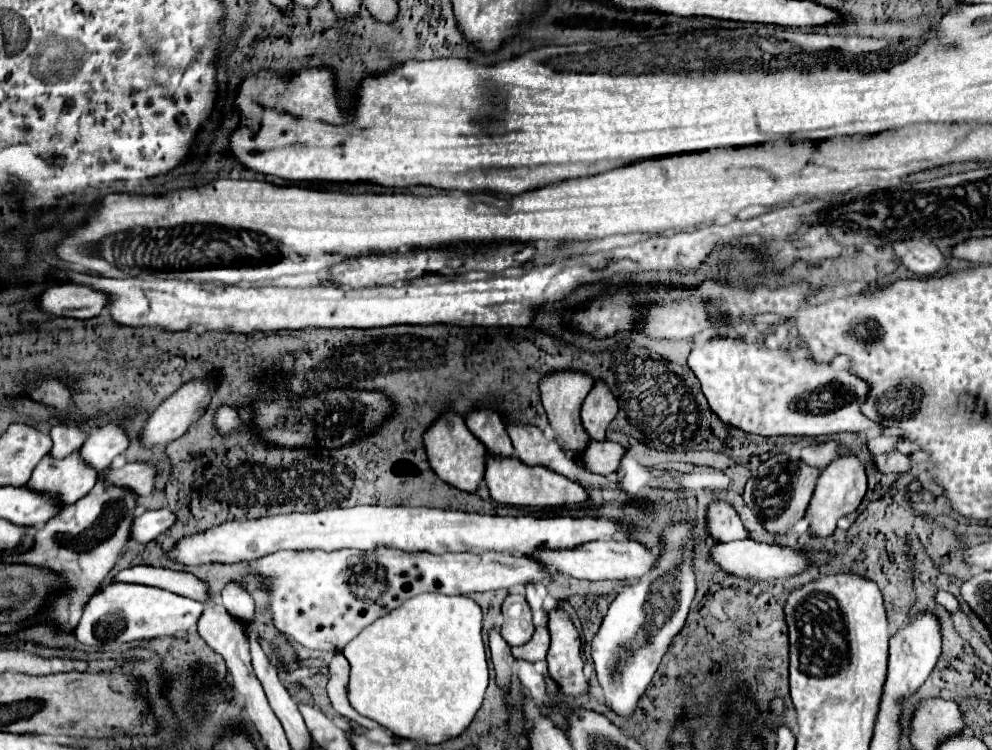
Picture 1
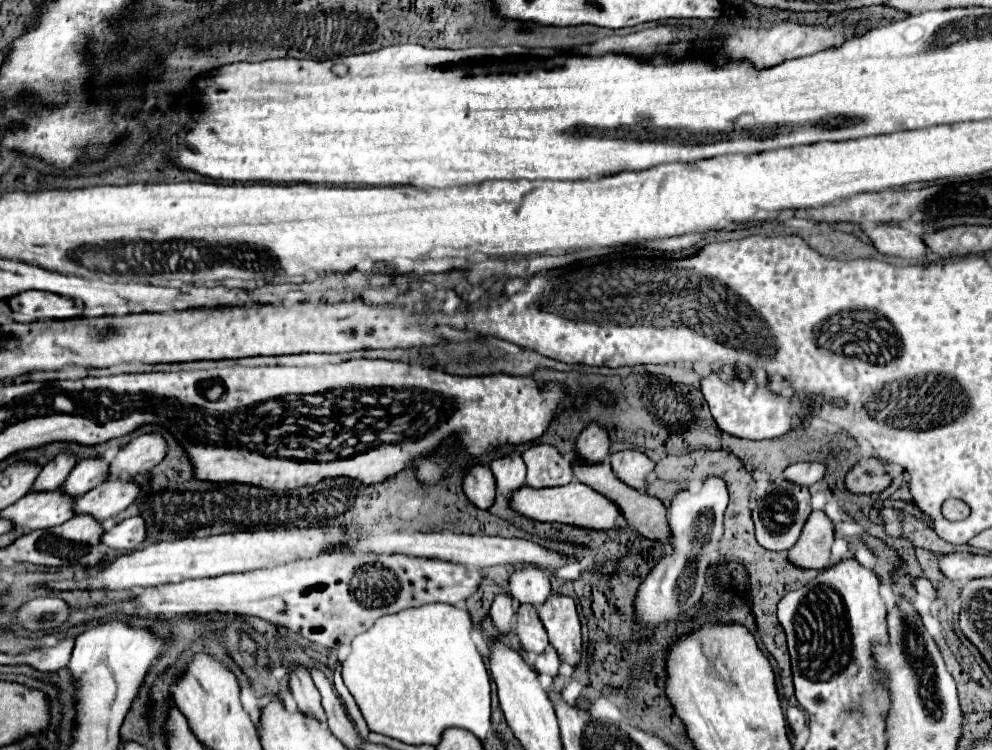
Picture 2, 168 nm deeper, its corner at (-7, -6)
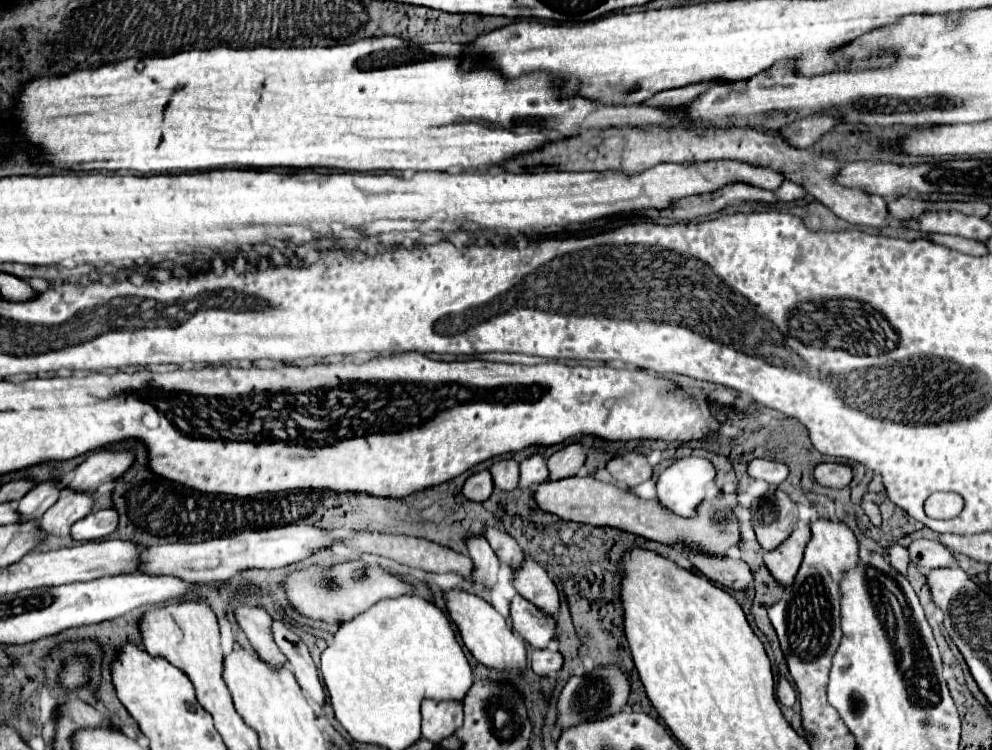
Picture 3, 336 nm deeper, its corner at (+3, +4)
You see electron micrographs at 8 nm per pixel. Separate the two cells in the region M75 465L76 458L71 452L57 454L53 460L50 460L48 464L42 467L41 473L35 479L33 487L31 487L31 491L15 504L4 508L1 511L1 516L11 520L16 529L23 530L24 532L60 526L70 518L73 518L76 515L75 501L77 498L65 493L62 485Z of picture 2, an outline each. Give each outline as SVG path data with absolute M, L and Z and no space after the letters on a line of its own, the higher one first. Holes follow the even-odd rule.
M61 452L42 467L35 479L31 491L48 491L62 487L71 469L76 465L76 458L71 452Z
M62 487L48 491L30 491L15 504L1 511L16 529L28 532L60 526L76 515L75 501Z

